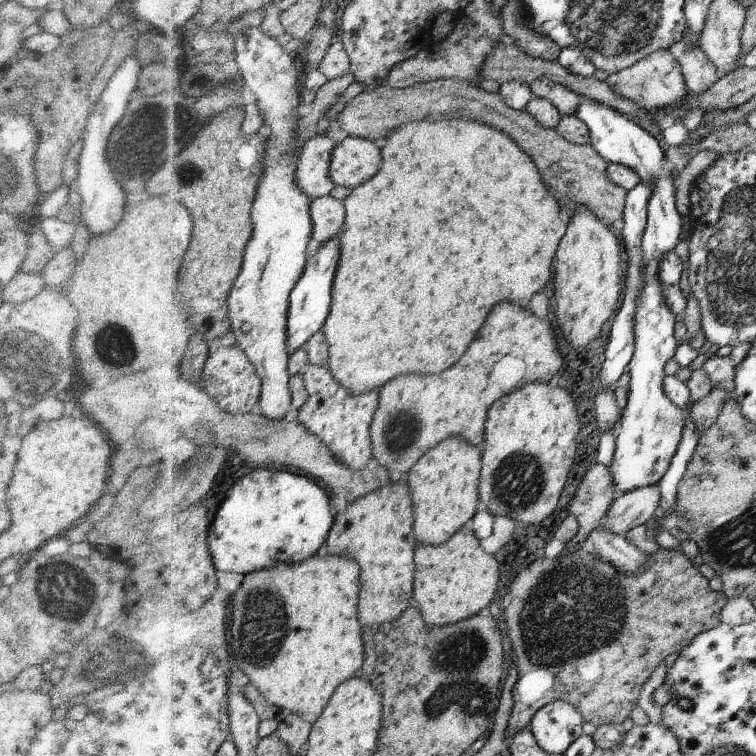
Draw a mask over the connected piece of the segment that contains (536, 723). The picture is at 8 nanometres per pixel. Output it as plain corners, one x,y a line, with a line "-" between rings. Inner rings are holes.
554,701
538,710
528,726
539,747
547,753
564,754
582,734
582,715
566,701

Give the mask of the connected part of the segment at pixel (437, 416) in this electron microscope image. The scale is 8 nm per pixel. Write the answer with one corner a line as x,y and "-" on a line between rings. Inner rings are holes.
500,302
480,328
480,338
476,336
450,370
436,376
404,374
390,382
382,390
381,408
372,428
373,453
378,465
400,470
407,477
414,465
448,436
460,436
474,446
482,445
486,412
498,398
528,383
550,384
560,372
562,356
556,350
550,320
538,320
520,306

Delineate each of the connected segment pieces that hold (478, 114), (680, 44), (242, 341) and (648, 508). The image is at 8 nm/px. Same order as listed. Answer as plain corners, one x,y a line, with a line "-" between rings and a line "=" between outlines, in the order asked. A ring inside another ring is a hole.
455,78
418,82
408,88
382,84
374,90
365,90
346,104
334,124
347,136
364,137
382,143
398,127
418,121
436,122
442,119
478,121
516,140
517,145
535,162
542,180
555,199
569,198
578,207
589,207
596,216
612,225
624,218
625,198
628,191
613,183
605,173
609,165
590,145
568,142
556,129
545,129
527,111
510,108
497,93
489,93
479,84
460,82
=
682,38
676,44
672,44
668,51
681,63
687,90
696,96
714,86
721,76
717,66
698,45
691,47
=
262,25
258,27
252,27
247,30
244,34
237,34
237,41
235,45
237,46
237,64
240,68
240,75
244,76
246,84
251,88
251,90
257,96
256,104
261,108
265,124
270,130
272,130
272,136
267,140
268,146
265,152
265,157
263,158
263,175
261,176
261,181
259,182
257,200
253,206
253,223
255,224
255,229
253,232
253,240
249,242
248,249
246,249
245,254
245,266
242,269
241,276
238,277
237,284
233,288
233,292
230,295
230,318
233,328
233,332
236,334
238,340
238,346
242,347
250,357
250,360
257,366
259,374
263,380
263,395
261,398
260,406
263,415
272,421
282,420
290,418
294,414
293,410
293,394
291,391
291,373
289,364
291,361
291,352
289,351
289,316
291,309
291,297
293,296
293,290
297,288
297,284
302,280
303,274
305,273
306,267
309,264
309,257
313,251
313,234
314,234
314,221
313,221
313,203
311,196
302,190
302,187
298,182
298,163
301,157
301,152
299,151
299,143
301,142
301,120
304,118
305,107
300,98
300,84
298,80
304,77
304,72
302,67
299,65
298,56
291,53
288,54
285,48
285,42
282,40
276,40
272,35
269,35
263,28
=
658,484
637,488
616,497
606,514
607,521
603,528
624,540
626,532
642,526
659,512
660,488

